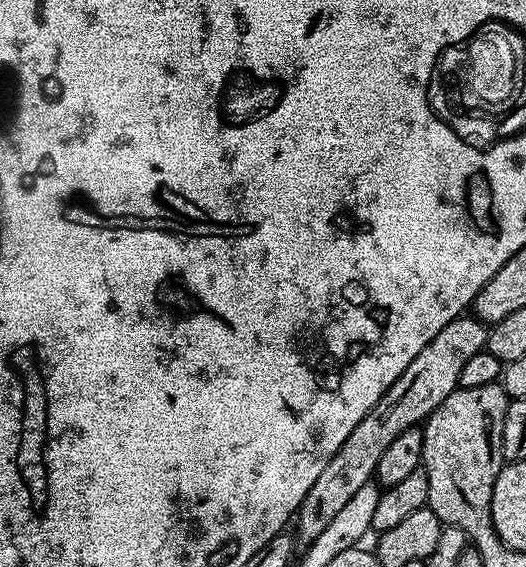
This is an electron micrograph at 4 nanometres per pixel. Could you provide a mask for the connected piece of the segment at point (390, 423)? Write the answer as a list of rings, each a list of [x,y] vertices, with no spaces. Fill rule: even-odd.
[[[460,315],[441,327],[441,331],[437,331],[435,338],[423,348],[421,355],[417,355],[417,359],[413,359],[413,363],[409,363],[409,367],[401,371],[393,387],[389,387],[389,391],[381,395],[381,399],[369,410],[365,419],[361,419],[361,423],[357,423],[353,431],[349,431],[349,439],[345,439],[345,443],[337,447],[337,455],[333,455],[333,459],[325,463],[325,471],[317,475],[317,483],[309,487],[309,495],[305,495],[300,503],[297,520],[294,522],[294,536],[297,541],[299,536],[300,546],[306,547],[314,543],[317,535],[321,535],[321,531],[325,531],[325,527],[333,523],[337,511],[341,511],[341,507],[345,507],[345,503],[349,503],[349,499],[353,499],[353,495],[361,491],[361,487],[369,484],[375,476],[377,463],[381,463],[381,454],[385,447],[389,447],[389,443],[393,443],[393,439],[397,439],[401,431],[416,428],[420,423],[426,422],[429,414],[454,389],[459,388],[461,367],[465,367],[465,359],[484,352],[487,331],[488,326],[478,317]]]

